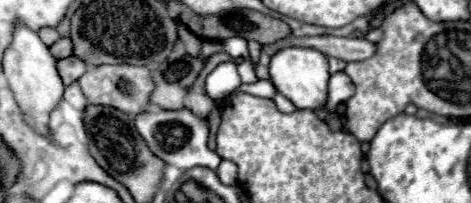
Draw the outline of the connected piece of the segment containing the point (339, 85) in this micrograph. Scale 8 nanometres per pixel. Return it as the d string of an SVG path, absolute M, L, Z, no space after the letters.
M337 72L337 74L331 74L331 80L329 80L329 92L327 92L327 110L335 110L339 104L347 102L355 92L355 86L353 82L349 80L349 76L345 72Z

